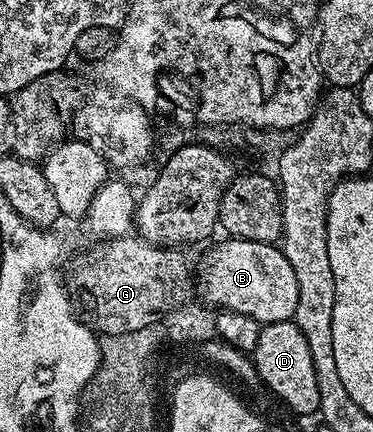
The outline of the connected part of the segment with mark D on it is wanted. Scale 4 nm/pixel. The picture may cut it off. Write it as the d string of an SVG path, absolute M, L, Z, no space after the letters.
M295 322L265 323L254 345L252 361L261 385L267 386L288 409L298 414L310 414L318 410L320 388L316 384L312 352L308 352L308 340L304 340L304 332L300 332Z

